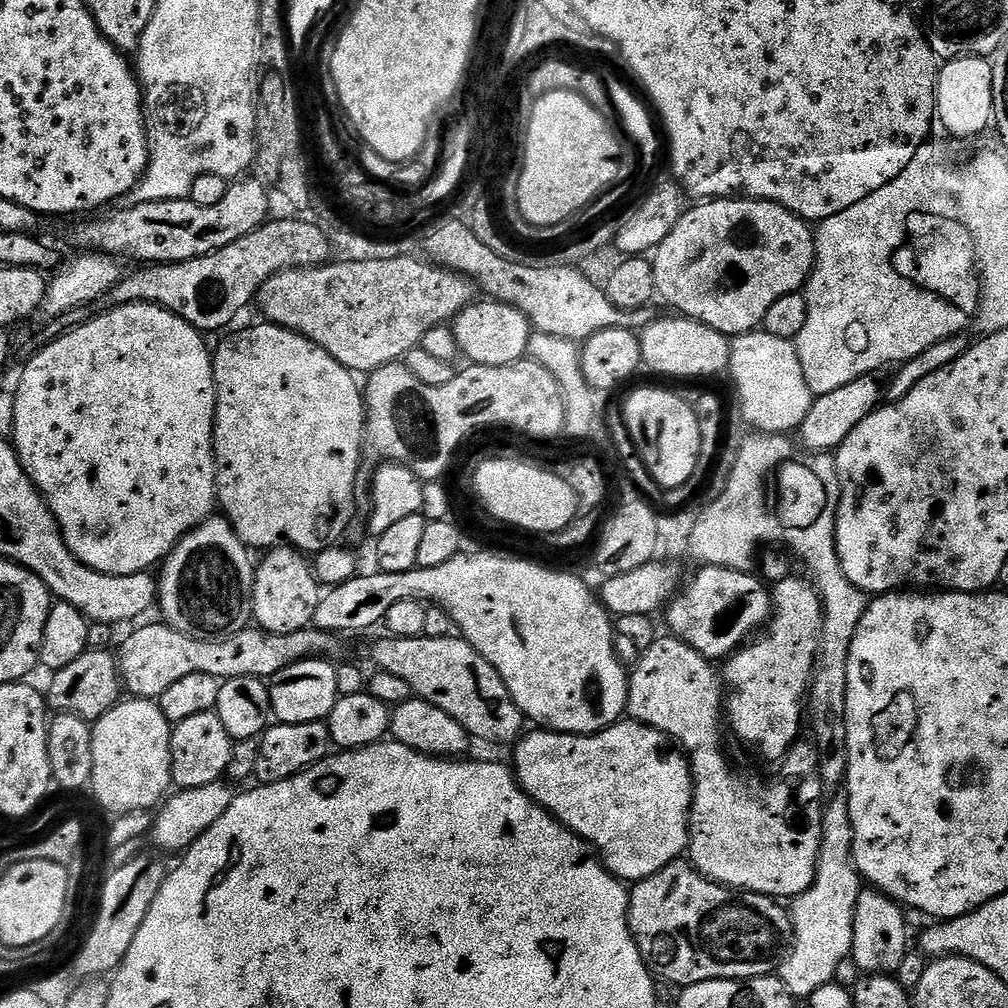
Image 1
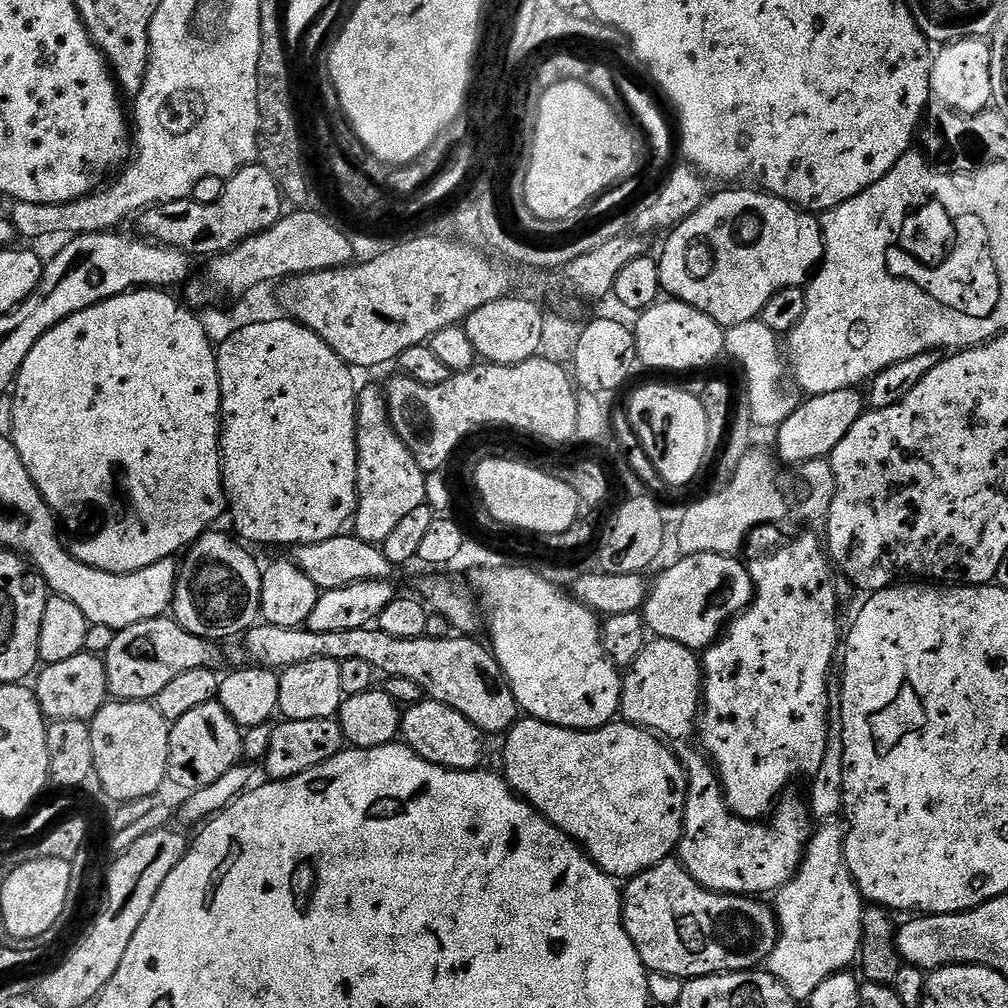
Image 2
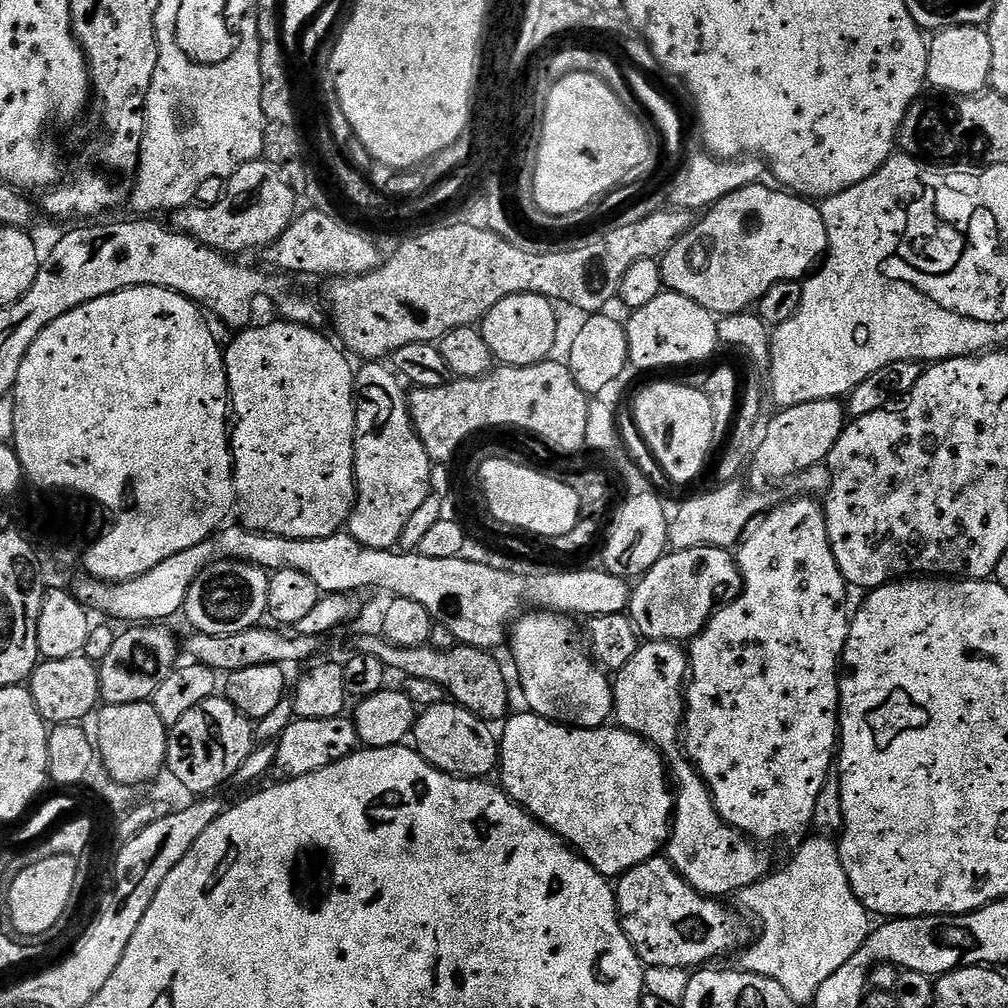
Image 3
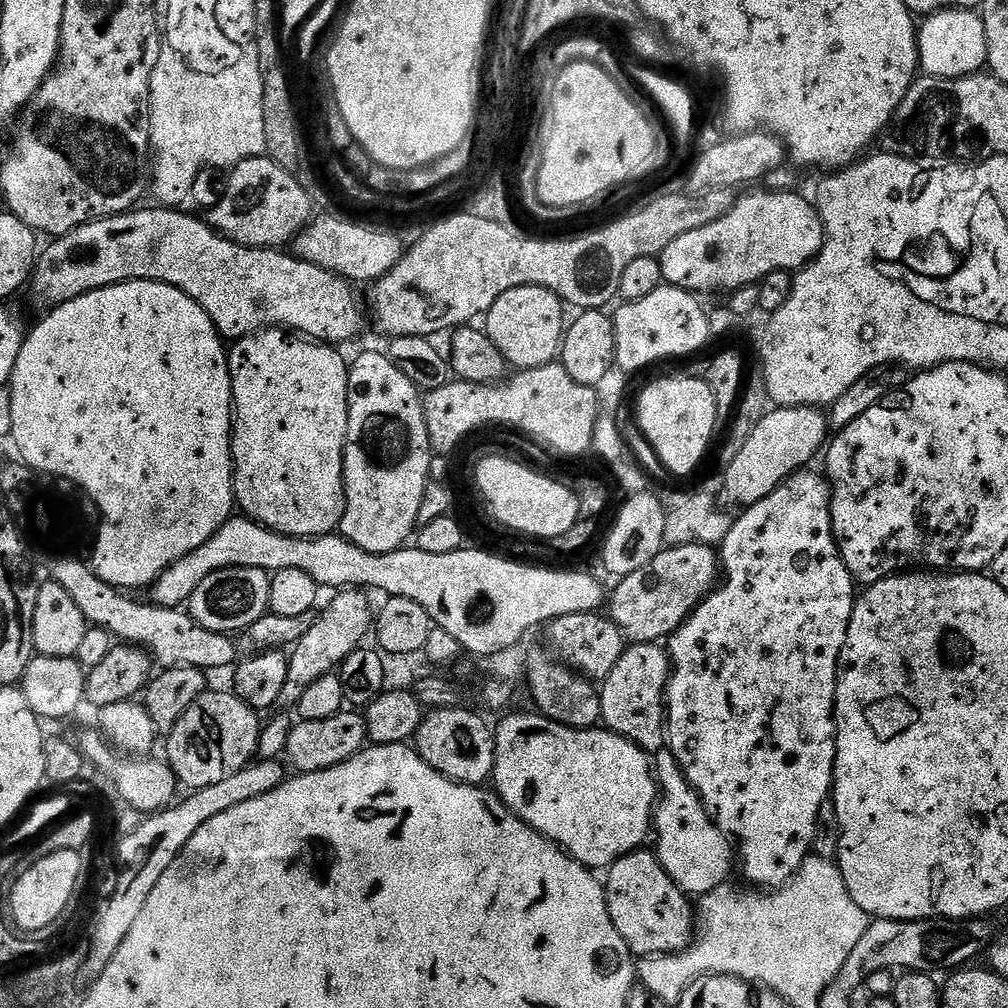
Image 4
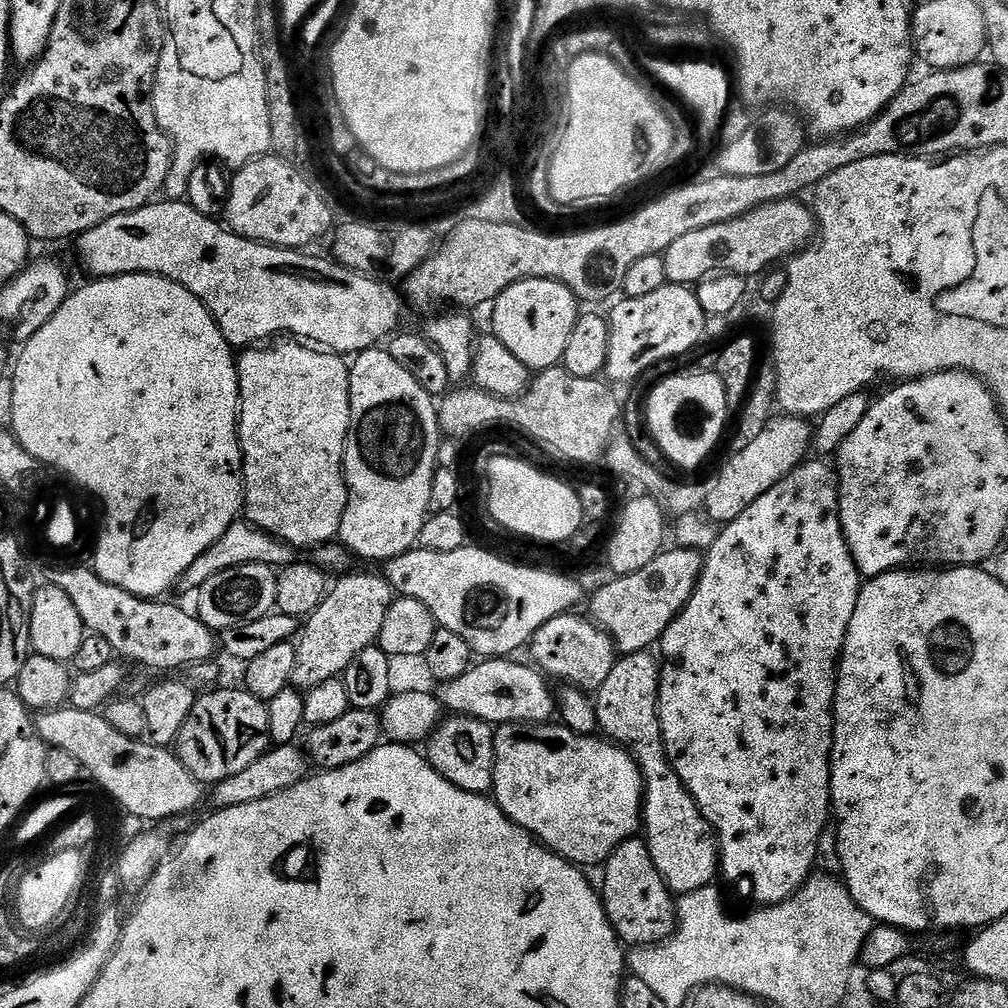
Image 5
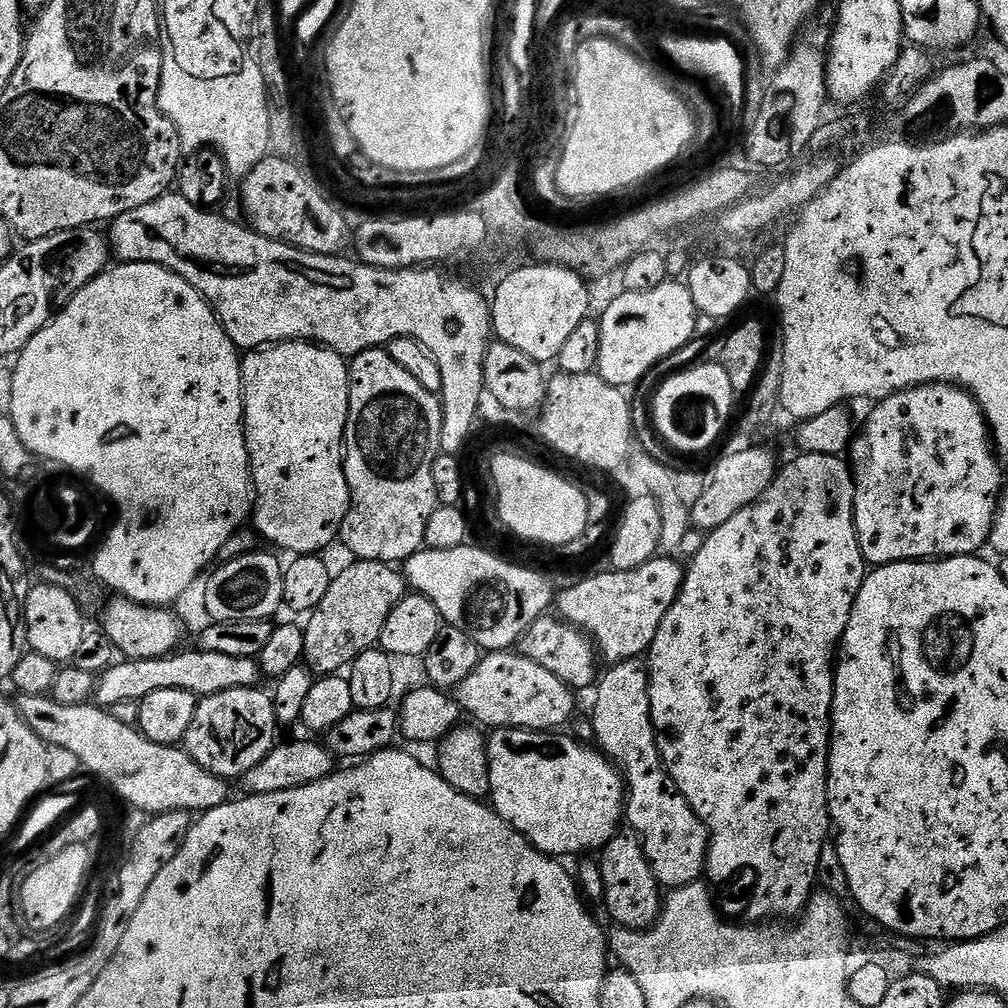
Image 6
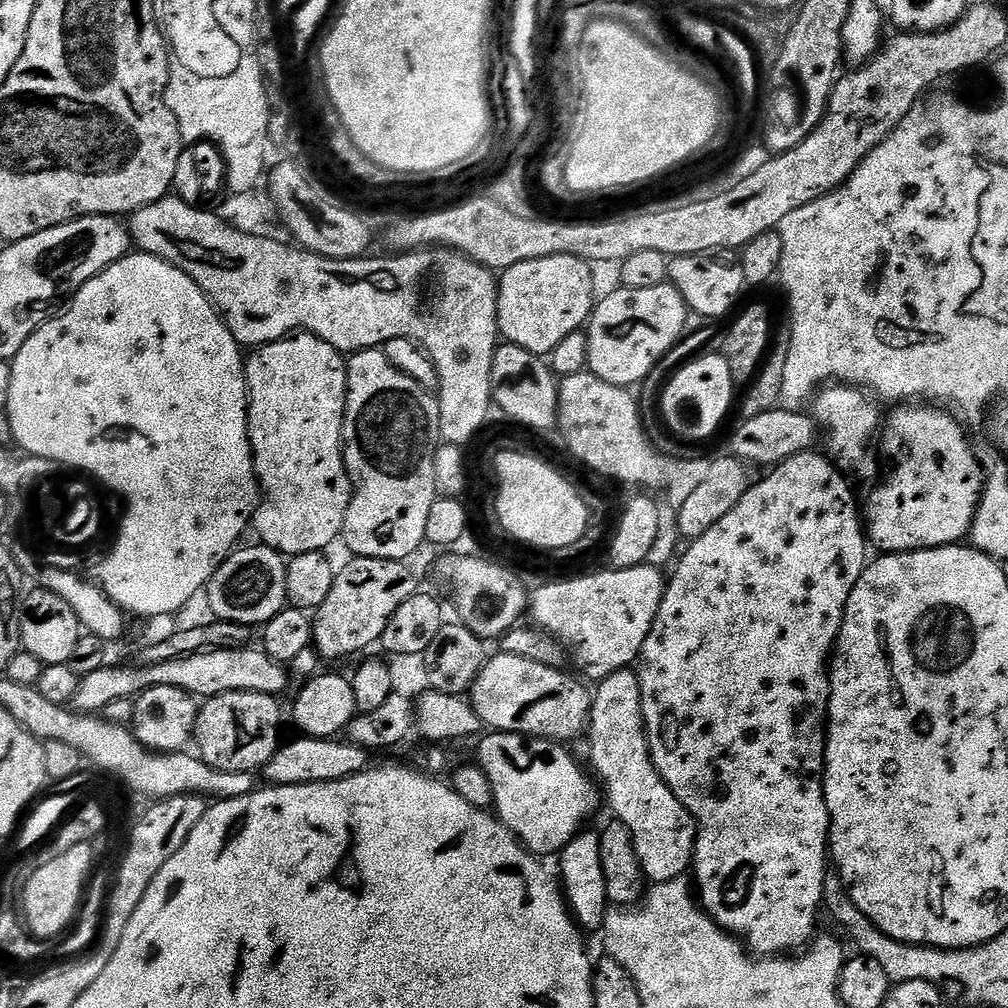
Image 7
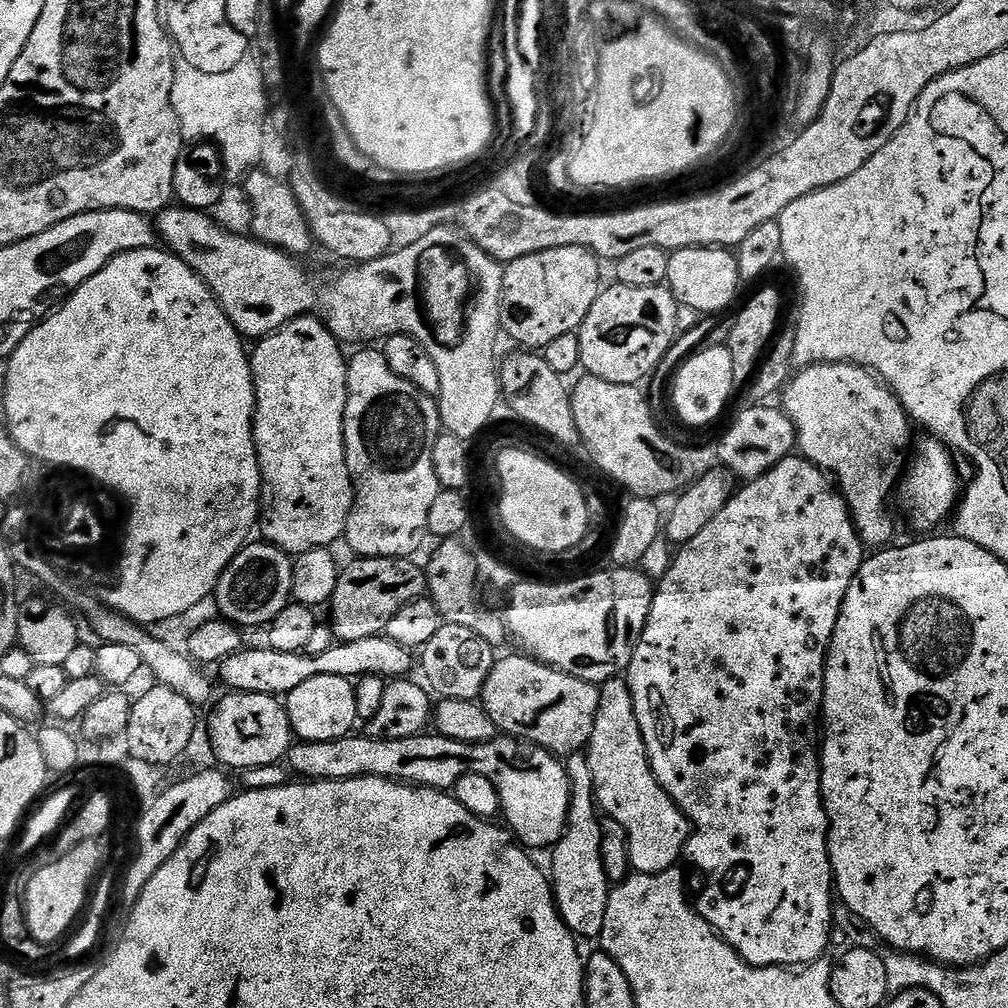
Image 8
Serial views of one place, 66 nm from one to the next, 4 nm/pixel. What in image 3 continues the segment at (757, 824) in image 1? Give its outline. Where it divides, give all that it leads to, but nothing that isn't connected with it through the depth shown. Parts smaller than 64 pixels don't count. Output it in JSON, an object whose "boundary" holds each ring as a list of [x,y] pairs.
{"boundary":[[[670,640],[641,643],[630,662],[615,673],[612,680],[612,710],[619,727],[633,732],[635,736],[643,736],[659,750],[674,781],[676,807],[666,845],[668,859],[681,878],[703,896],[728,898],[769,875],[768,856],[759,852],[756,849],[759,847],[744,833],[725,824],[716,812],[704,779],[682,751],[681,728],[687,679],[688,658],[679,643]]]}

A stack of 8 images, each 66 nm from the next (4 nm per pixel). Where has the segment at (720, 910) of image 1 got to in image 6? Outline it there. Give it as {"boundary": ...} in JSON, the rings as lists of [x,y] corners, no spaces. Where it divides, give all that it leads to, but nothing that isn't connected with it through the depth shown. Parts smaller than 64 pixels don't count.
{"boundary":[[[621,830],[606,842],[606,846],[598,853],[598,865],[601,874],[604,895],[602,904],[608,907],[608,916],[613,925],[621,928],[639,928],[641,930],[651,928],[660,917],[662,907],[662,889],[660,883],[654,878],[654,870],[650,870],[650,862],[644,853],[644,847],[640,845],[640,837],[631,830]]]}

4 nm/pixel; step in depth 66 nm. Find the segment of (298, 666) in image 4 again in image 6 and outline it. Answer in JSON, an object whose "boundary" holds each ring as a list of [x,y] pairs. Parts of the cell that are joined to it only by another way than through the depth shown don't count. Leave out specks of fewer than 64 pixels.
{"boundary":[[[357,560],[350,570],[332,578],[326,598],[307,617],[308,624],[303,625],[303,663],[320,676],[343,673],[367,648],[379,645],[390,610],[405,595],[406,581],[399,567],[377,560]]]}

